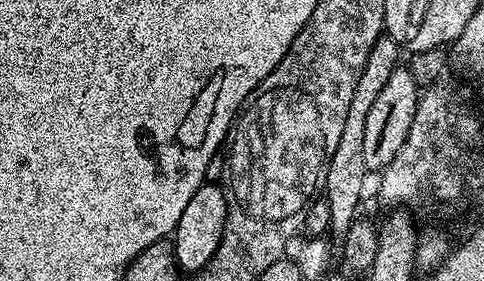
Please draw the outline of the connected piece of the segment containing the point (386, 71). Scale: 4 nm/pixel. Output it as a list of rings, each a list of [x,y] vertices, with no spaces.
[[[387,33],[370,49],[370,57],[366,57],[366,69],[362,69],[362,77],[358,77],[358,89],[354,89],[354,97],[350,101],[350,113],[346,113],[346,125],[342,129],[342,138],[338,141],[338,149],[334,149],[334,157],[328,162],[328,168],[322,180],[322,195],[330,205],[331,234],[342,237],[350,229],[353,219],[357,218],[360,198],[364,195],[364,176],[366,170],[363,163],[362,137],[365,136],[366,115],[370,112],[374,101],[383,85],[390,78],[396,67],[402,63],[402,48]]]

